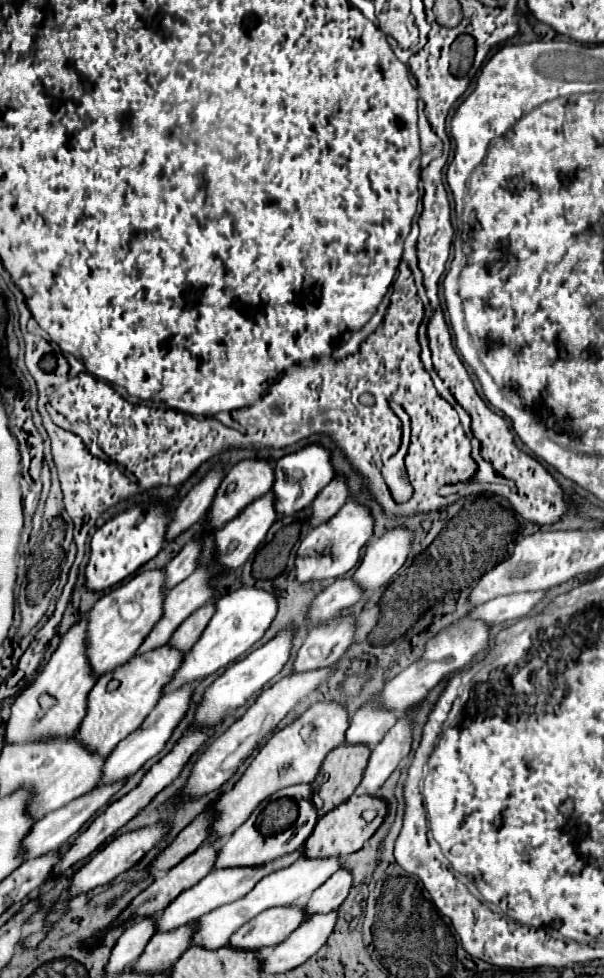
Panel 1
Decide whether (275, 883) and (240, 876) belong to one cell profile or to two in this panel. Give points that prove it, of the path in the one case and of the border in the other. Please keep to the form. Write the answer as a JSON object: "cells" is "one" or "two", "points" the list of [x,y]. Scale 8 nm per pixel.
{"cells":"two","points":[[218,909],[245,897],[263,877],[276,873],[281,869],[289,868],[289,865],[293,865],[295,861],[305,857]]}

